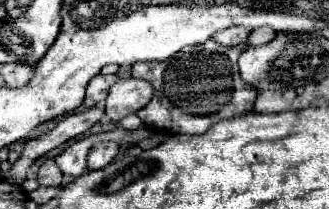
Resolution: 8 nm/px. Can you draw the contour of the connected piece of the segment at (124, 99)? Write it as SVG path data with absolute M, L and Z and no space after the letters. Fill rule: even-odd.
M135 77L117 81L111 87L109 97L105 101L105 113L111 121L117 123L125 115L143 109L151 101L151 97L153 97L153 87L149 81L135 79Z

